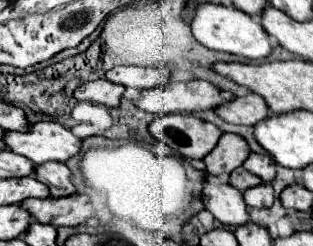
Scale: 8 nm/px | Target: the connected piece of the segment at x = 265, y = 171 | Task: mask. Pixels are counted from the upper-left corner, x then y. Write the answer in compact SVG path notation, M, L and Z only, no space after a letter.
M250 153L250 157L244 161L244 167L262 177L262 181L272 181L276 175L276 163L268 153Z

